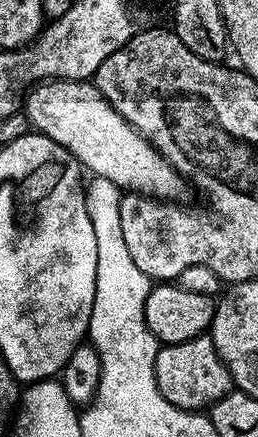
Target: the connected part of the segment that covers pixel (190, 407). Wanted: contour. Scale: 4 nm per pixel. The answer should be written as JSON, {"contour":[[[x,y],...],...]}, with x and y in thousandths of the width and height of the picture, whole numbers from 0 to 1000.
{"contour":[[[802,764],[733,773],[733,783],[628,789],[601,822],[601,863],[632,908],[721,943],[814,936],[822,924],[903,895],[888,847],[872,828],[857,828],[833,787]]]}

